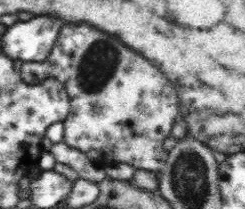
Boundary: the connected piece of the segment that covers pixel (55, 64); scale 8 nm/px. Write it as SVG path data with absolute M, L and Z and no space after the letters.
M67 24L48 58L44 62L21 64L20 74L27 84L41 84L42 80L49 78L63 83L71 104L69 116L63 122L64 141L71 148L85 153L100 166L119 162L154 173L165 167L168 151L163 147L163 142L171 136L171 128L181 114L179 96L161 70L157 70L143 56L125 48L125 44L121 44L121 40L115 36L85 24Z

